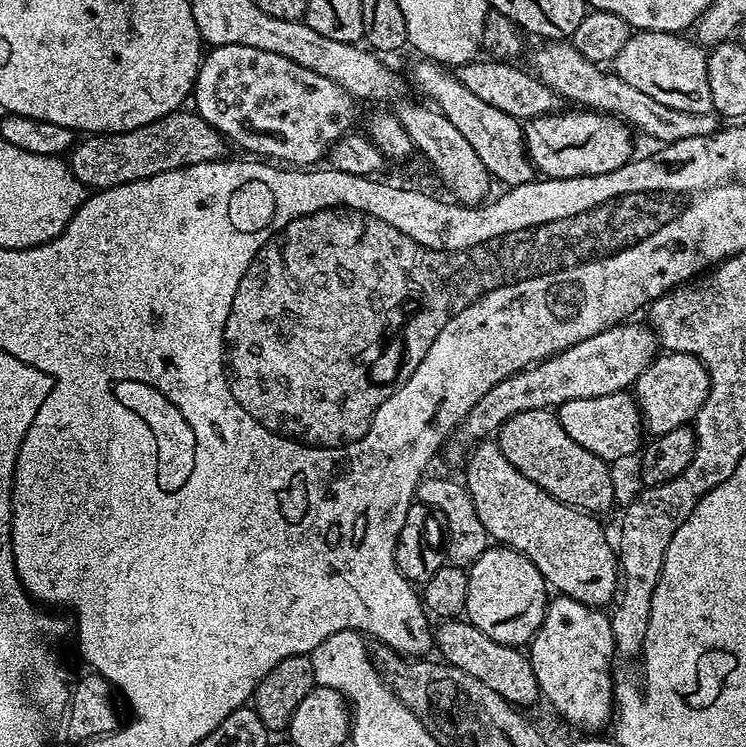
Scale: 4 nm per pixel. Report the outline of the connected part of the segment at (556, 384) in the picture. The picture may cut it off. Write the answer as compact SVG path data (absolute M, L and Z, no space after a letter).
M625 322L594 334L582 342L572 344L555 356L547 356L535 366L529 366L498 382L471 408L470 414L461 422L461 427L446 444L444 454L452 464L465 461L470 447L481 443L514 414L526 410L559 408L578 398L605 397L608 394L627 391L639 376L652 365L658 355L658 337L647 323Z

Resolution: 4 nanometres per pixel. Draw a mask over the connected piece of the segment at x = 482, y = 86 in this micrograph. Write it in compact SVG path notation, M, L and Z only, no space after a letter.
M477 58L455 67L456 80L473 94L477 95L482 102L495 106L503 113L510 114L519 120L529 120L534 117L551 115L557 111L562 104L561 98L541 81L537 75L529 74L516 67L515 63L509 61L498 61L491 58Z

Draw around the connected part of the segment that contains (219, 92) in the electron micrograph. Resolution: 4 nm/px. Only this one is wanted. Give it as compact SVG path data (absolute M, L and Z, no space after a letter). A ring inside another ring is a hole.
M218 46L209 53L201 59L196 75L194 111L221 132L229 145L237 144L244 151L241 153L288 166L316 166L327 157L334 141L353 131L358 101L342 86L330 82L330 78L322 78L322 74L282 58L282 54L254 50L254 46Z

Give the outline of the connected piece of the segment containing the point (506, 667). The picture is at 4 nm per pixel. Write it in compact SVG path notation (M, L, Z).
M467 619L440 620L434 628L434 644L437 649L440 647L439 655L445 661L490 686L508 704L522 706L520 704L532 704L541 699L531 659L525 653L523 656L520 648L511 648L502 642L494 642L494 638L486 638L486 634L469 624Z

